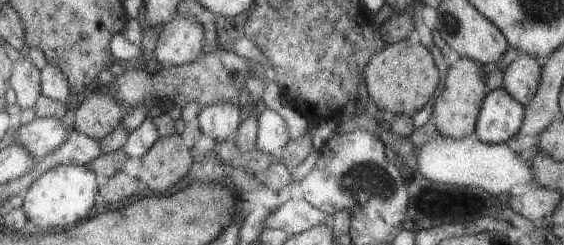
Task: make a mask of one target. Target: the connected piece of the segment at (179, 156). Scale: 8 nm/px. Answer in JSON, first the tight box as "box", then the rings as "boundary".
{"box":[138,136,193,194],"boundary":[[[181,136],[160,137],[141,157],[138,181],[144,182],[154,194],[170,192],[191,170],[193,156]]]}

